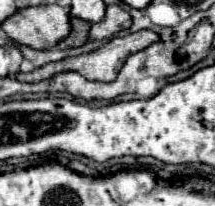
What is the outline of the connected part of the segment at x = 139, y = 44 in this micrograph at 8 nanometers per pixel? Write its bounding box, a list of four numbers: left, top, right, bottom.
[16,30,160,82]

